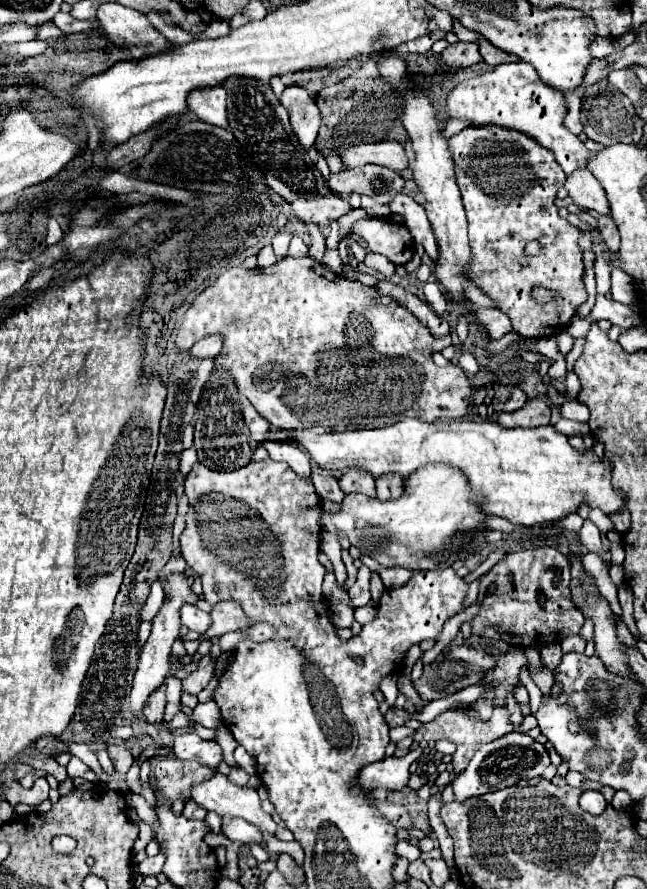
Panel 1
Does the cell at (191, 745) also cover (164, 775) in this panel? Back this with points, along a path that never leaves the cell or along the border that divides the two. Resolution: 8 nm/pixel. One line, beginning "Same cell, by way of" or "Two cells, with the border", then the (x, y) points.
Two cells, with the border (170, 752), (176, 758), (198, 761), (201, 765), (206, 765), (214, 770), (224, 761)

